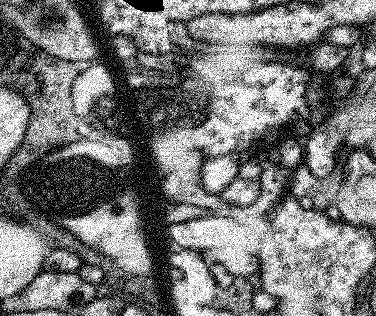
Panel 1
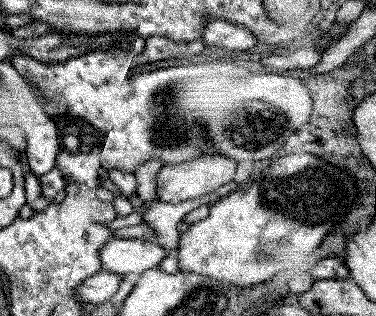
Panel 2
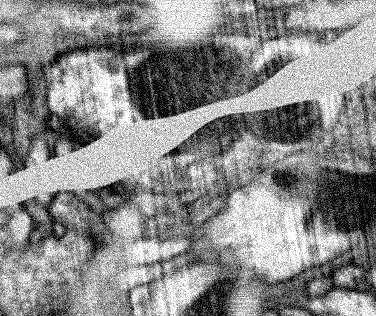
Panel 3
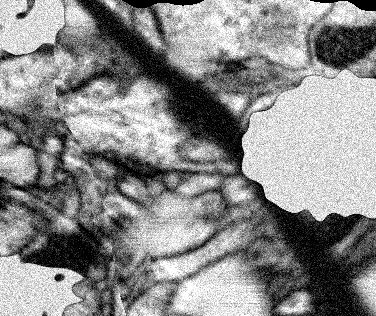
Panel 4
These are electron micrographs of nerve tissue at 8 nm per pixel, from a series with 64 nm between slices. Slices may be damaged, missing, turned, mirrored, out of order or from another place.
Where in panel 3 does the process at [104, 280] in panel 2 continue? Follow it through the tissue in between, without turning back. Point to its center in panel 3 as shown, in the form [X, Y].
[124, 279]

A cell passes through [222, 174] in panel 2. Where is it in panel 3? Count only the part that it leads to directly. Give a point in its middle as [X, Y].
[199, 175]

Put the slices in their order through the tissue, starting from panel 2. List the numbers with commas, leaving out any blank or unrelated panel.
2, 1, 3, 4

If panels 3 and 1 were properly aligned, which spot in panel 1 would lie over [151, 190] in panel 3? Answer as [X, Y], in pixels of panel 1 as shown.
[208, 161]

